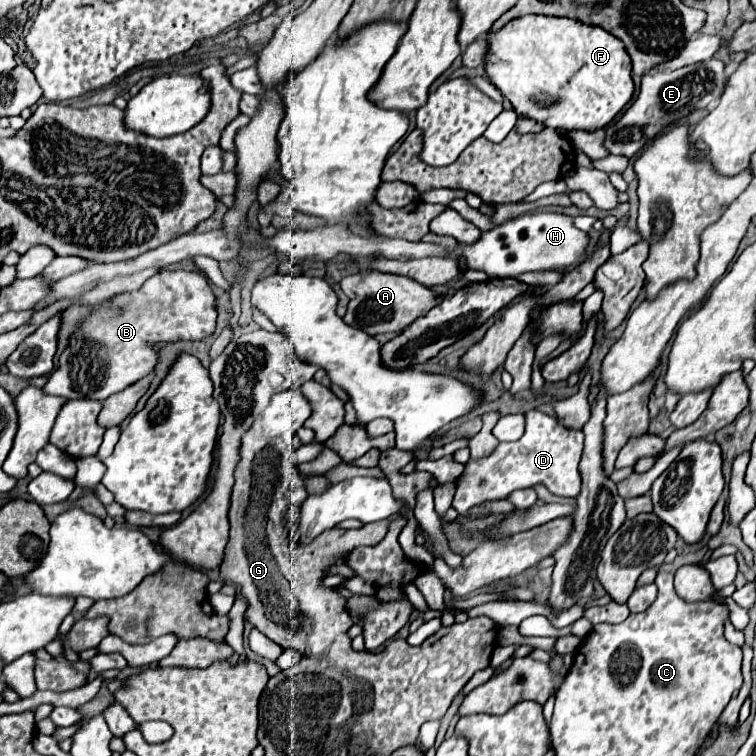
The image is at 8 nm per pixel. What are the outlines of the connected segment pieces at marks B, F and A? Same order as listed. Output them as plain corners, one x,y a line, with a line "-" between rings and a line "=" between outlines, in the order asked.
187,270
157,272
137,292
119,294
83,322
81,330
63,352
71,354
71,358
61,360
61,366
49,376
43,392
67,400
107,400
153,370
157,356
151,342
199,340
199,336
211,336
217,324
217,308
213,308
213,304
215,296
203,274
=
523,16
511,20
497,34
489,34
489,52
485,58
487,76
511,100
517,114
525,114
535,122
557,130
601,130
605,128
631,100
631,58
623,42
603,28
587,26
571,18
555,16
=
385,272
351,274
341,280
341,290
349,296
347,314
343,316
343,320
349,326
361,328
371,336
385,334
385,332
401,332
419,316
427,314
427,310
431,310
433,306
441,304
441,300
447,298
445,294
439,294
431,290
429,286
421,286
419,282
413,282
411,278
385,274

